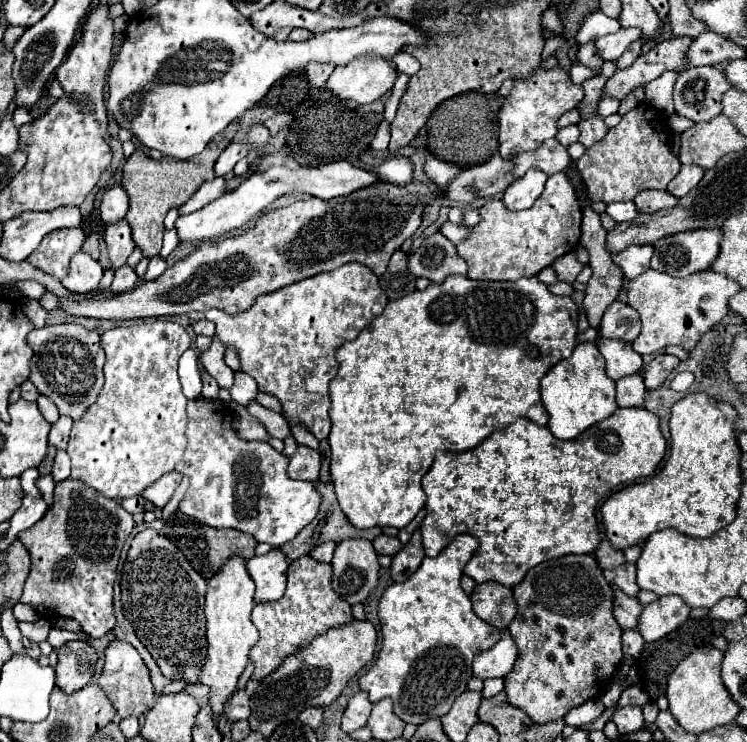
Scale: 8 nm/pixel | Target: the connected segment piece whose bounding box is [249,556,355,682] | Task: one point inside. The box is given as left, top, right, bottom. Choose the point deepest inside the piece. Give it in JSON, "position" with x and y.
{"position":[310,606]}

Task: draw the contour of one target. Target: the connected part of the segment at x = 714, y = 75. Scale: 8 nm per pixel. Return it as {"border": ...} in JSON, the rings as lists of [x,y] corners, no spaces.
{"border":[[[713,66],[683,70],[673,90],[675,110],[693,122],[711,120],[721,114],[721,98],[729,88],[725,74]]]}

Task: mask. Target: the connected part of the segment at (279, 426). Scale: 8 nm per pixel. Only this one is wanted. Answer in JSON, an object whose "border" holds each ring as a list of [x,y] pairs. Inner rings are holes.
{"border":[[[251,400],[245,408],[249,410],[249,414],[251,414],[253,418],[257,418],[257,420],[267,428],[267,432],[269,432],[271,436],[285,440],[285,436],[291,434],[291,432],[289,432],[289,424],[285,422],[285,418],[283,418],[281,414],[277,414],[277,412],[267,410],[267,408],[261,406],[257,400]]]}

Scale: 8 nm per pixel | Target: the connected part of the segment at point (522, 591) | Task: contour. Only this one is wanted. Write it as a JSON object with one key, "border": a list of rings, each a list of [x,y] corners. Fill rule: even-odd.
{"border":[[[567,554],[537,564],[529,574],[513,586],[517,600],[517,616],[509,624],[509,634],[519,650],[513,670],[505,676],[505,694],[511,706],[525,710],[533,722],[545,724],[565,718],[565,714],[587,700],[601,698],[605,692],[605,676],[615,676],[623,664],[623,644],[617,620],[613,618],[613,588],[607,582],[599,562],[593,556]]]}

